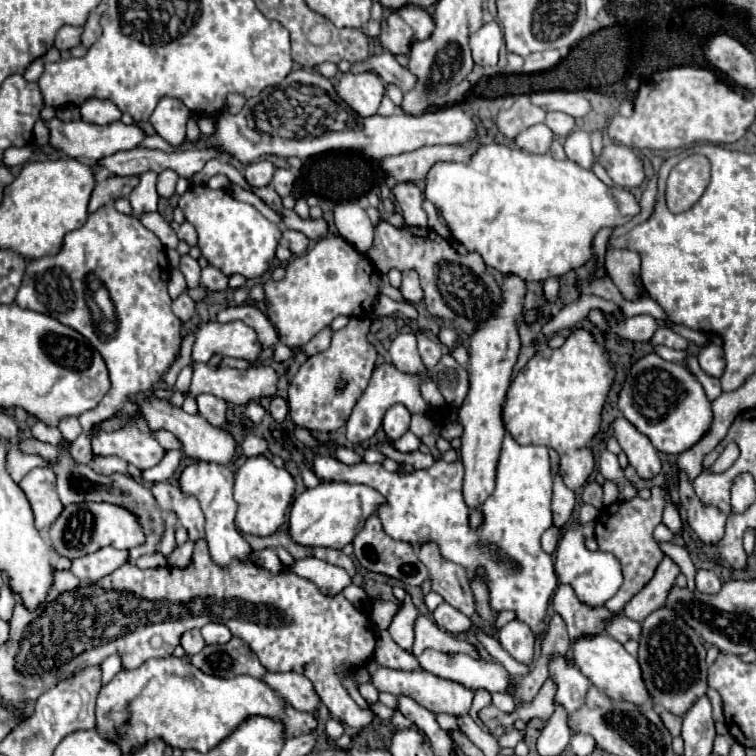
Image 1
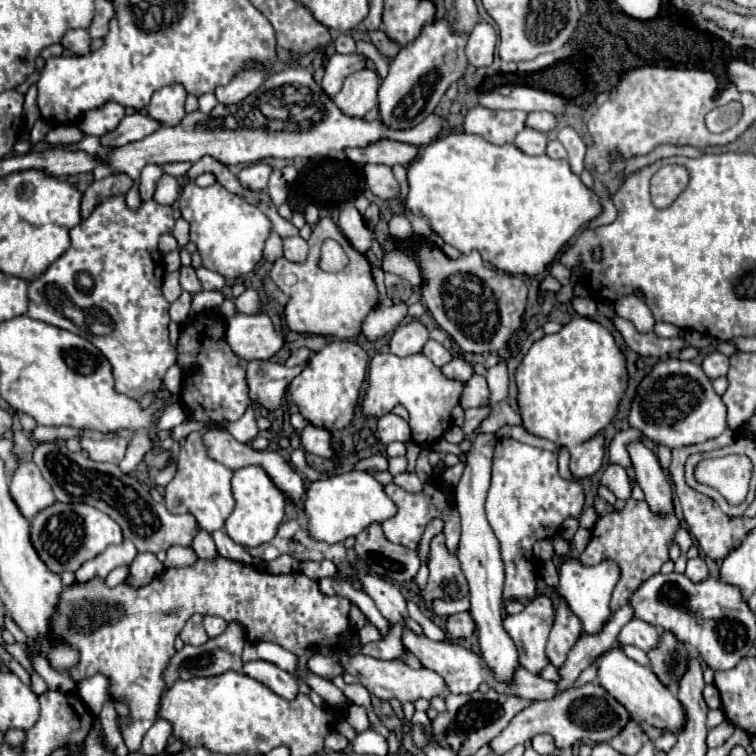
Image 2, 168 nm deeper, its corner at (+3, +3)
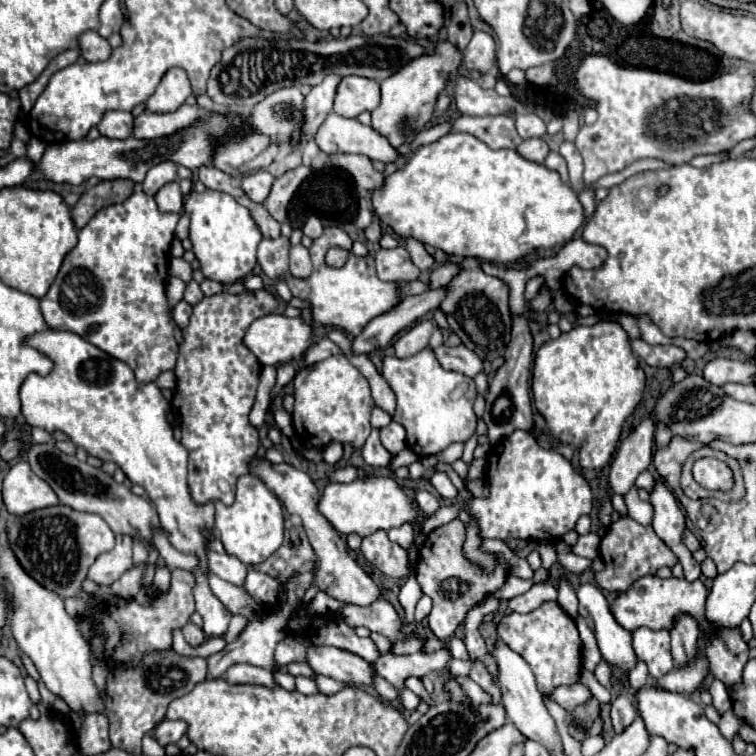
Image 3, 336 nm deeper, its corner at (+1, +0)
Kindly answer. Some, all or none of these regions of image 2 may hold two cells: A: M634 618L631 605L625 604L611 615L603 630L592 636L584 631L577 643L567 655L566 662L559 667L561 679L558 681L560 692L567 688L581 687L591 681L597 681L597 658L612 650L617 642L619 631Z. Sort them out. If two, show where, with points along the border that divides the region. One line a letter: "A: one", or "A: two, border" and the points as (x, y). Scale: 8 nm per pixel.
A: two, border (594, 664), (589, 665), (576, 678), (573, 682), (574, 686)

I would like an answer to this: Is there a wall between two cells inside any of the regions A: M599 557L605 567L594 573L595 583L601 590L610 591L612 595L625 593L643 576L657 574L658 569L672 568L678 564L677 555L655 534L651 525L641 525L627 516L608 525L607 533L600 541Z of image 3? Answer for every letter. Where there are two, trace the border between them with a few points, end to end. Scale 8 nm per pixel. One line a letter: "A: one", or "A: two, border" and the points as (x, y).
A: one

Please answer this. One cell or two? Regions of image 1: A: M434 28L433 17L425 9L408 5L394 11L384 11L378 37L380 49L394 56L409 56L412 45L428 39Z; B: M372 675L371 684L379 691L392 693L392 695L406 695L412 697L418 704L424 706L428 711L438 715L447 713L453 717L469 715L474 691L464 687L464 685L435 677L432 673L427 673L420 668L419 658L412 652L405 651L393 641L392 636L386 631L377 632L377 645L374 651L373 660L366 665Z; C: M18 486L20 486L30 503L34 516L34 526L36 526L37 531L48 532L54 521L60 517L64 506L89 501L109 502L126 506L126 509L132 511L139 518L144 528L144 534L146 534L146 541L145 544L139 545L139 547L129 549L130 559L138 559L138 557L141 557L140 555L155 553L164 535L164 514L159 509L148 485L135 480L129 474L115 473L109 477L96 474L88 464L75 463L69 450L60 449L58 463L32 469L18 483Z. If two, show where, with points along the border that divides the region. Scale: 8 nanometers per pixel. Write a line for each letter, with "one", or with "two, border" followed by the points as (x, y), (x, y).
A: one
B: two, border (373, 660), (381, 666), (398, 670), (412, 671), (420, 668)
C: two, border (51, 466), (50, 468), (56, 479), (56, 492), (63, 506)

